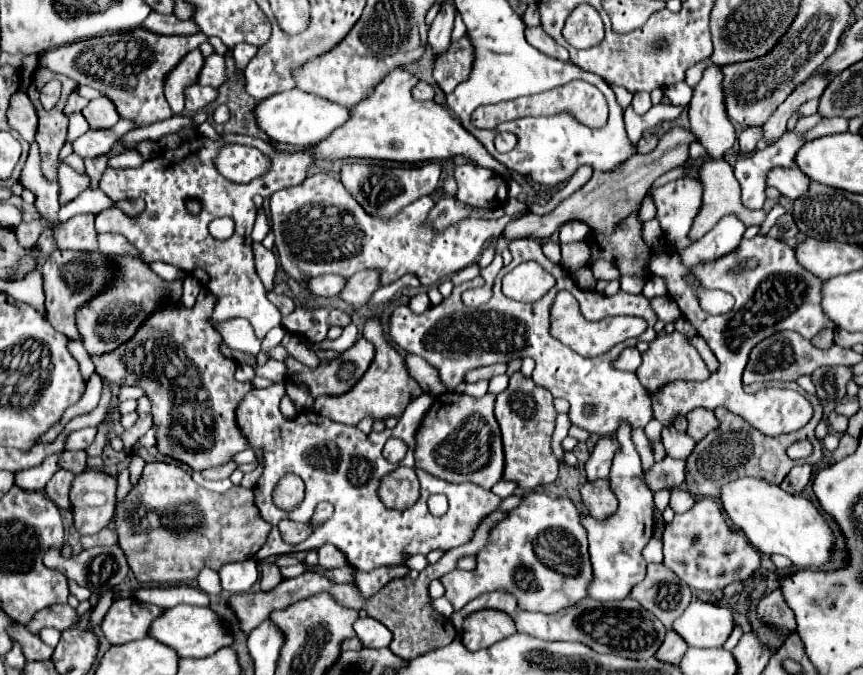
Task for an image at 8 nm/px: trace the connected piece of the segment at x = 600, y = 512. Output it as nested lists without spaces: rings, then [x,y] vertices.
[[[600,479],[596,483],[586,483],[582,487],[582,501],[584,501],[588,515],[598,521],[604,521],[606,517],[610,517],[618,507],[616,495],[612,495],[612,491],[608,491],[608,479]]]

